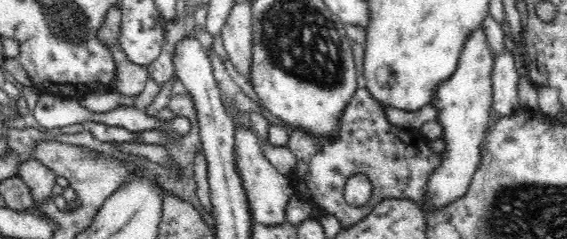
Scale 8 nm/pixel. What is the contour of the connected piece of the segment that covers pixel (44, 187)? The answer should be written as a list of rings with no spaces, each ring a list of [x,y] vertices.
[[[24,161],[20,165],[18,176],[30,187],[35,202],[42,202],[46,196],[52,196],[52,186],[56,184],[57,174],[40,161]]]

